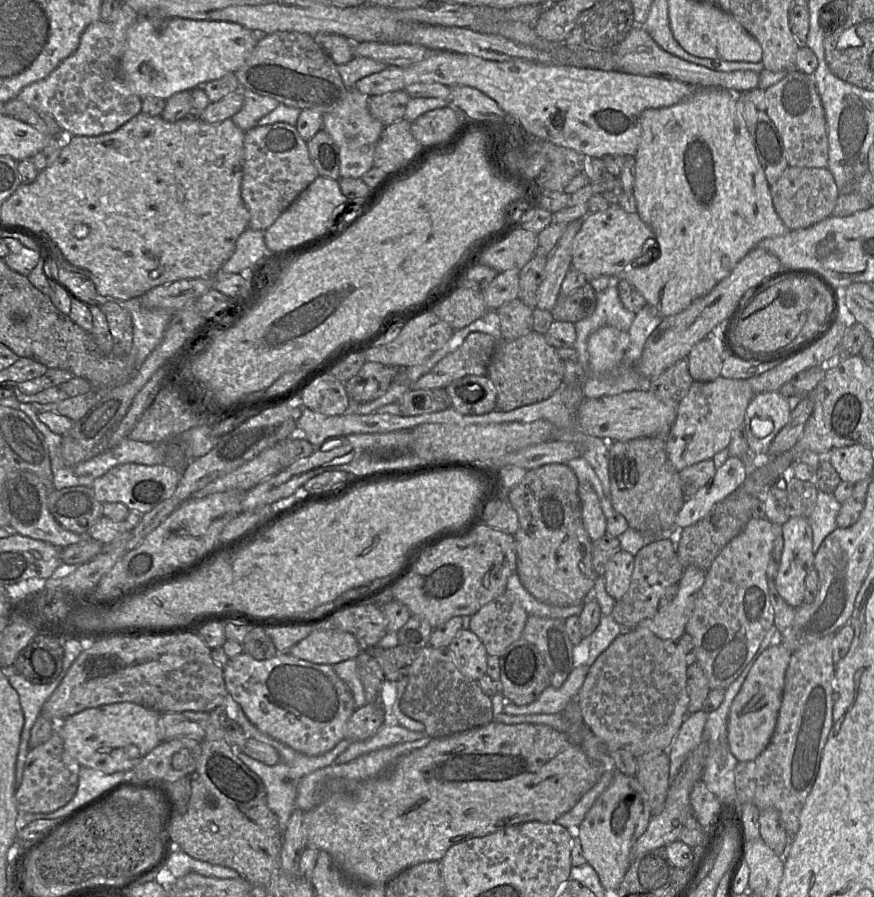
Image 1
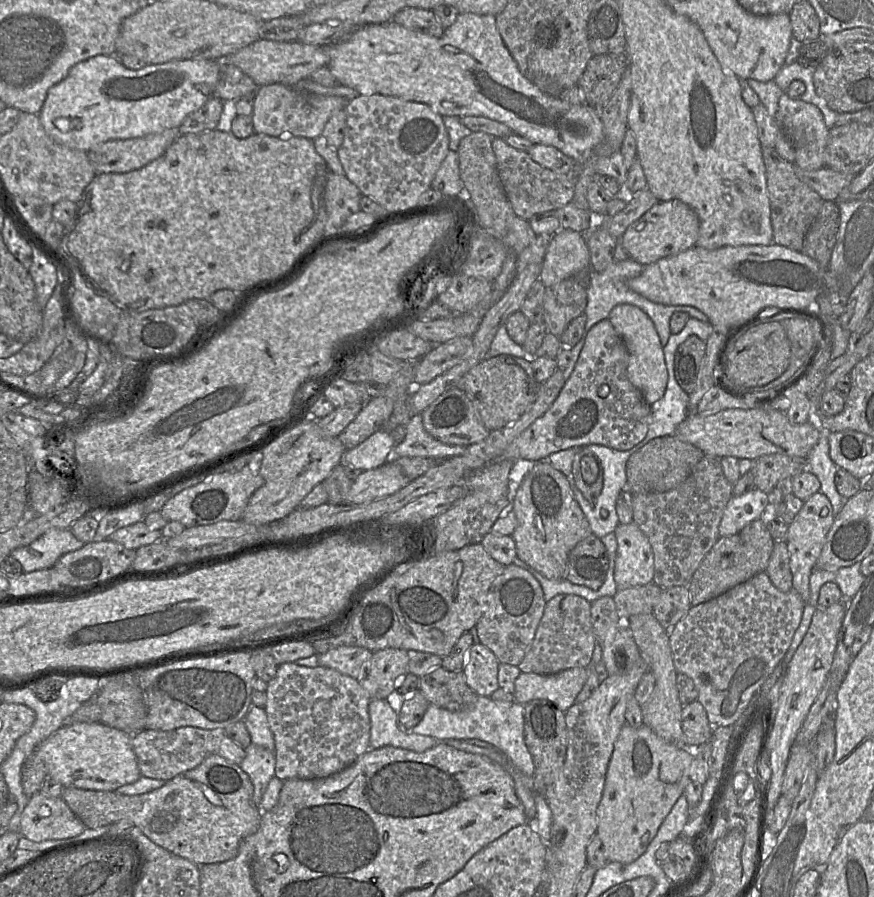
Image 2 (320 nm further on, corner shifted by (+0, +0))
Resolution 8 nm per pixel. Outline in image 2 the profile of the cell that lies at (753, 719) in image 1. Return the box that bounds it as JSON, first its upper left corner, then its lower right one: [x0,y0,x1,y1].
[597,725,694,864]

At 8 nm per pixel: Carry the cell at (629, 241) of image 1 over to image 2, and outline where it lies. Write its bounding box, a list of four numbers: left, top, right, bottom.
[619,200,699,266]

